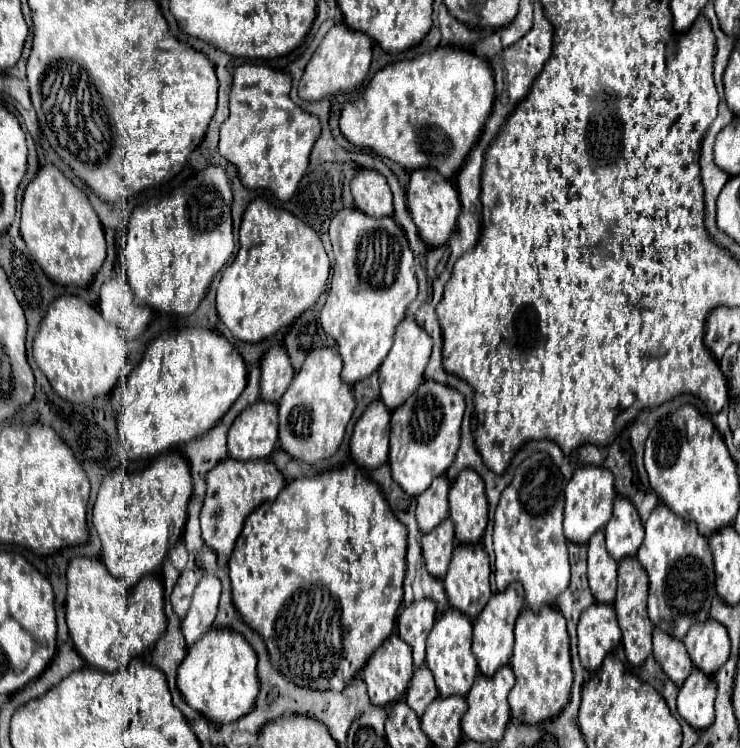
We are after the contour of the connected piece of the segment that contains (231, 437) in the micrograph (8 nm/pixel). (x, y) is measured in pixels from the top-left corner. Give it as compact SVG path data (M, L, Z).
M266 400L244 408L228 432L228 456L236 460L268 458L278 442L278 406Z

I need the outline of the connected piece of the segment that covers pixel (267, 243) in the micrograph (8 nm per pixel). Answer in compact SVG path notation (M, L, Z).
M256 198L244 212L240 250L224 270L216 290L216 310L230 332L244 342L258 342L290 326L326 290L330 260L320 236L284 208Z

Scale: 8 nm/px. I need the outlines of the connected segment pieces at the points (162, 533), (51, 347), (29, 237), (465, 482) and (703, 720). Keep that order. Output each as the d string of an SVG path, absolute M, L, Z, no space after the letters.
M168 452L160 458L156 456L144 470L134 474L112 470L104 476L92 522L102 542L100 558L104 566L128 588L128 592L142 576L162 566L168 548L182 536L190 496L192 476L188 472L188 462L176 452Z
M60 296L48 306L40 322L34 338L34 360L58 396L80 404L114 388L126 364L126 342L118 328L100 316L98 308L80 296Z
M44 164L24 192L20 234L46 276L62 286L90 284L106 258L104 228L88 196L54 164Z
M464 468L452 482L448 494L450 518L456 526L456 538L462 544L478 544L486 530L488 500L484 488L484 480L470 468Z
M698 668L690 672L678 692L678 714L696 730L704 730L714 720L716 684L710 676L704 676Z

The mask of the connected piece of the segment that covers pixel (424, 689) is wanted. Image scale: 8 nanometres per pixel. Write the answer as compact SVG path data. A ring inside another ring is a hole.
M420 666L416 668L414 676L412 676L412 682L408 686L408 698L406 698L406 704L418 714L422 716L422 712L426 710L426 706L438 696L438 690L436 690L436 684L434 684L434 678L432 678L432 672L428 670L428 666Z

